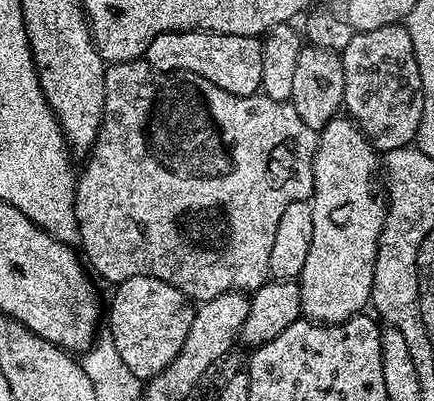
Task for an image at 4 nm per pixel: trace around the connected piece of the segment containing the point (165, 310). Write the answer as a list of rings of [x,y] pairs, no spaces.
[[[131,276],[131,280],[116,283],[113,299],[107,302],[108,337],[113,339],[119,356],[131,372],[142,380],[162,373],[178,356],[191,328],[194,303],[179,288],[163,284],[151,276]]]

